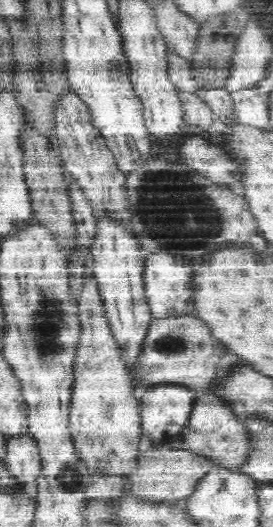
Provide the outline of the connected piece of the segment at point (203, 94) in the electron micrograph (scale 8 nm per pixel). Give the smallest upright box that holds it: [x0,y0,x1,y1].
[195,87,240,129]

